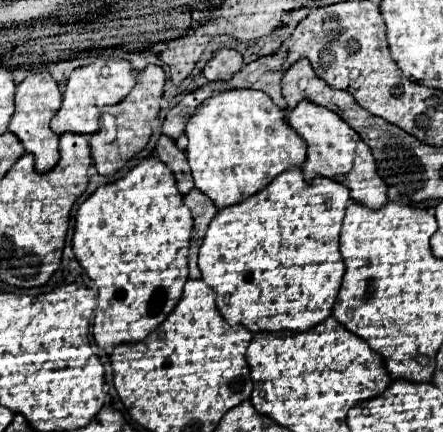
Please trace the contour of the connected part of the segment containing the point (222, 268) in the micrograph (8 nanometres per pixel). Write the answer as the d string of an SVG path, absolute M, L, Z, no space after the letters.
M291 167L291 169L283 171L283 173L279 173L279 177L275 177L265 189L251 195L249 199L245 199L241 203L235 203L231 207L219 209L215 219L207 227L207 235L205 235L203 245L199 249L199 269L201 269L203 281L217 293L217 307L219 307L221 315L225 317L225 321L229 325L239 325L241 323L249 331L279 331L279 329L307 331L313 325L327 319L331 315L331 309L333 309L333 303L335 303L337 291L341 287L343 273L345 273L345 263L343 263L341 253L339 253L339 231L341 231L341 221L343 221L347 205L349 205L347 187L343 187L341 183L335 183L333 179L327 179L327 177L315 177L311 181L305 181L303 175L301 175L301 169Z

